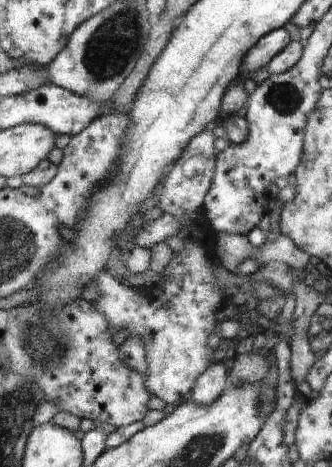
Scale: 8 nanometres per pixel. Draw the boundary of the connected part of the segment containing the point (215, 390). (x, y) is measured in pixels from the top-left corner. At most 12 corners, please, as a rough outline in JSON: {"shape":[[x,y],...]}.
{"shape":[[226,360],[197,378],[191,400],[208,406],[226,388]]}

